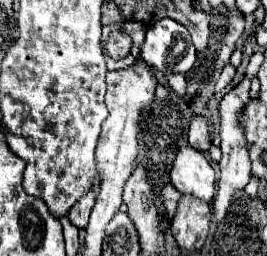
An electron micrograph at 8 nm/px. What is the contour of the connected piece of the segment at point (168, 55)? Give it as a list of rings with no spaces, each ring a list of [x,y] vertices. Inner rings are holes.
[[[166,17],[148,27],[140,59],[164,75],[186,73],[196,61],[196,49],[184,25]]]

